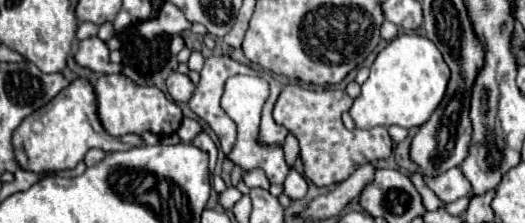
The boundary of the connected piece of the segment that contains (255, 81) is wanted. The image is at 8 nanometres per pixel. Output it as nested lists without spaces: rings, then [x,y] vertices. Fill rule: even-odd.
[[[232,76],[226,82],[226,90],[222,96],[222,108],[224,112],[236,122],[238,126],[238,142],[232,148],[232,152],[228,154],[228,158],[238,164],[242,170],[252,170],[252,168],[262,168],[268,176],[268,180],[272,184],[282,184],[284,178],[288,176],[288,172],[292,170],[288,166],[288,162],[284,160],[284,150],[280,144],[260,144],[258,142],[258,124],[260,124],[260,110],[262,104],[268,98],[268,84],[264,78],[260,76]]]

